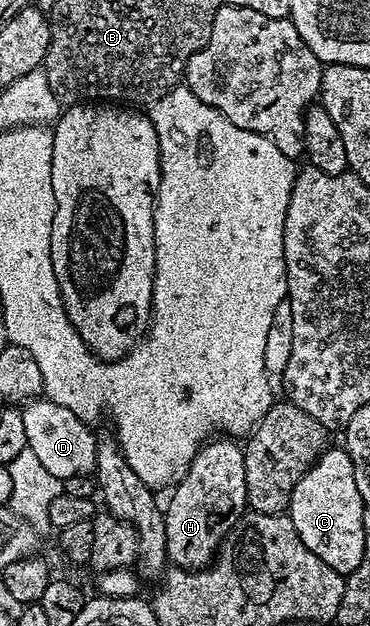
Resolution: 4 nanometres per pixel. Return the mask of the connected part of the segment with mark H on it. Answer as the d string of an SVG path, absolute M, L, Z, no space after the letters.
M229 436L207 441L190 461L188 472L173 487L171 494L174 495L164 506L166 557L177 569L205 570L214 561L226 535L247 513L242 451L243 447Z

